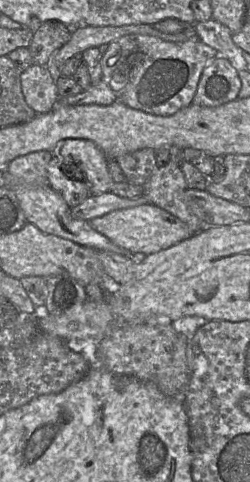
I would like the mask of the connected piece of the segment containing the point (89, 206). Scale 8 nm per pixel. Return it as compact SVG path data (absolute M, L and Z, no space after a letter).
M111 192L90 196L81 204L71 208L71 215L76 219L90 221L115 210L136 207L149 203L143 195L138 198L124 198Z

